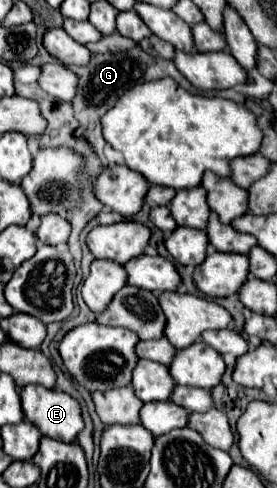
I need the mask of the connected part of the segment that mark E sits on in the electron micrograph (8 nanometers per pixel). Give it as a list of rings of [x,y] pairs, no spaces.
[[[31,384],[21,390],[21,404],[25,418],[33,422],[43,436],[59,442],[73,442],[83,430],[81,406],[65,392]]]

